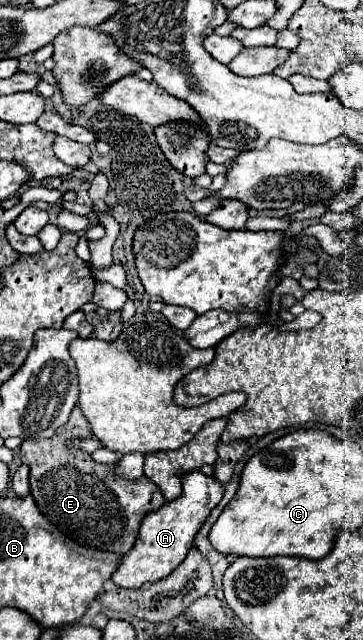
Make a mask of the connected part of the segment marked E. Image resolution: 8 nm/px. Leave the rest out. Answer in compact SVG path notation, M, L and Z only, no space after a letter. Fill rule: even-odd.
M76 405L68 423L58 429L52 439L26 439L22 443L22 463L30 467L32 497L42 515L76 543L126 555L136 541L144 515L160 509L166 503L166 497L148 477L140 477L138 481L112 477L112 473L108 473L112 465L96 463L92 455L66 445L70 439L84 439L88 435L92 435L92 431Z

